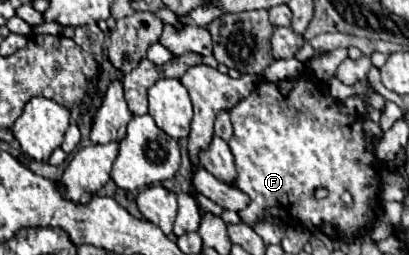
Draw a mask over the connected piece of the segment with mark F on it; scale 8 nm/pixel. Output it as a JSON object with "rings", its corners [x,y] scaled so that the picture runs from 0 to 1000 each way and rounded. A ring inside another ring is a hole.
{"rings":[[[738,290],[724,314],[636,322],[606,384],[562,431],[562,463],[572,494],[562,588],[582,675],[572,729],[611,769],[611,808],[587,831],[606,886],[636,855],[665,847],[689,855],[689,878],[738,878],[753,902],[797,871],[817,886],[831,925],[870,925],[885,902],[905,910],[910,855],[895,831],[905,824],[905,784],[924,784],[939,643],[914,612],[914,565],[890,533],[885,471],[831,447],[817,416],[817,384],[787,353],[787,329],[773,306]],[[773,737],[797,737],[802,769],[792,784],[773,784]],[[841,745],[861,761],[861,808],[846,808],[831,776]]]}

